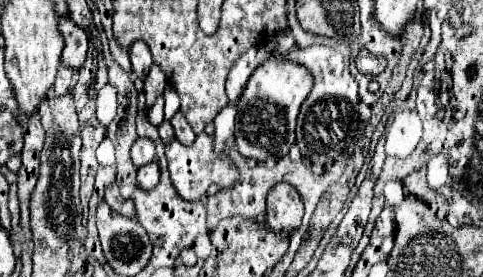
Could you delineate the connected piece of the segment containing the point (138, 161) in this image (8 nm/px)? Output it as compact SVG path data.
M138 138L132 146L132 162L134 166L144 166L156 160L156 152L154 152L154 142L150 138Z

